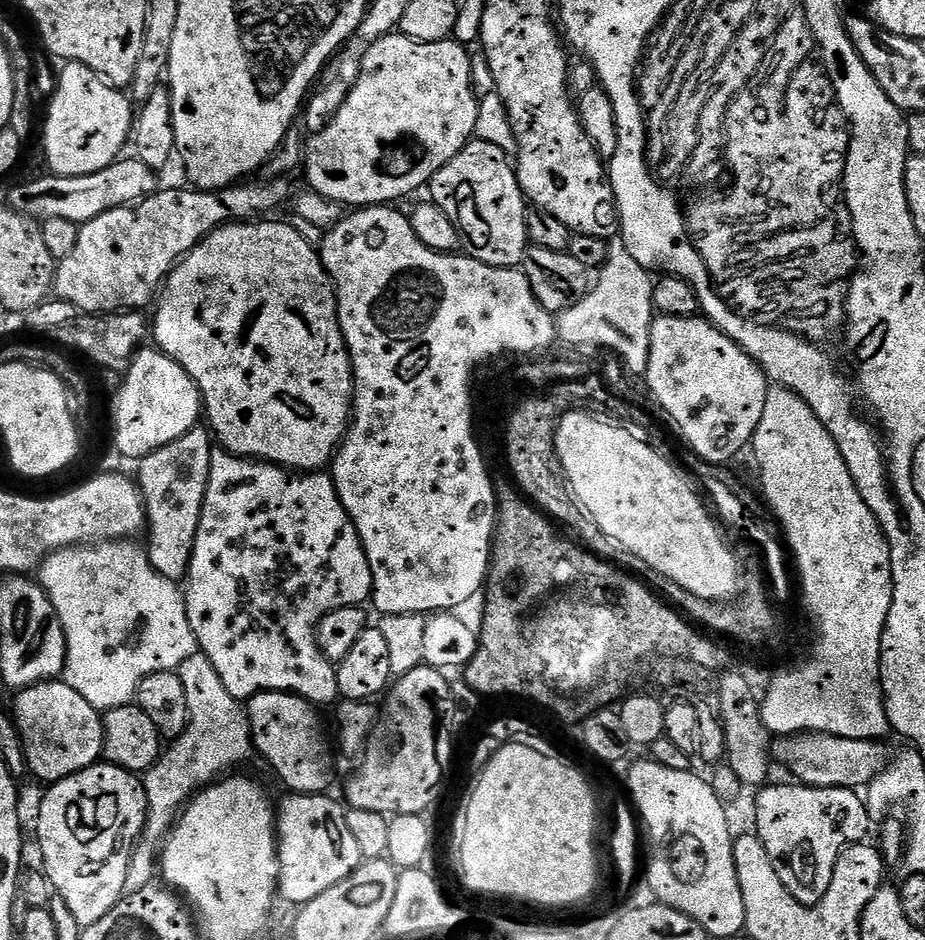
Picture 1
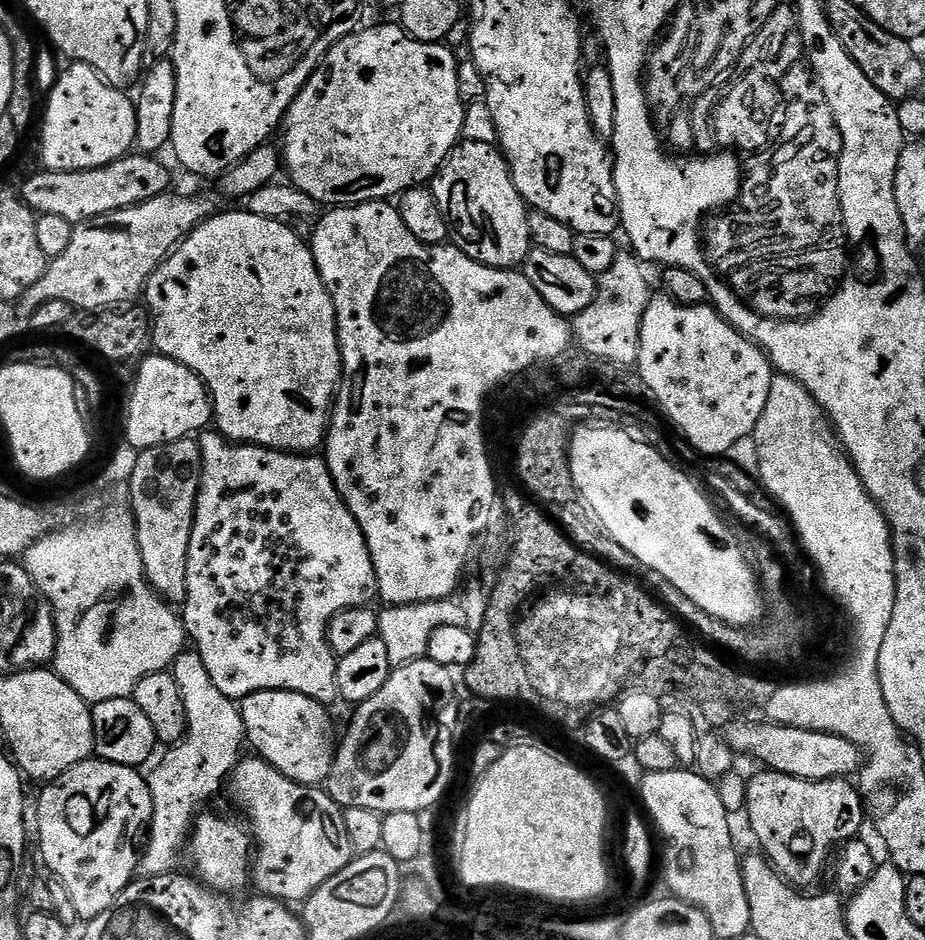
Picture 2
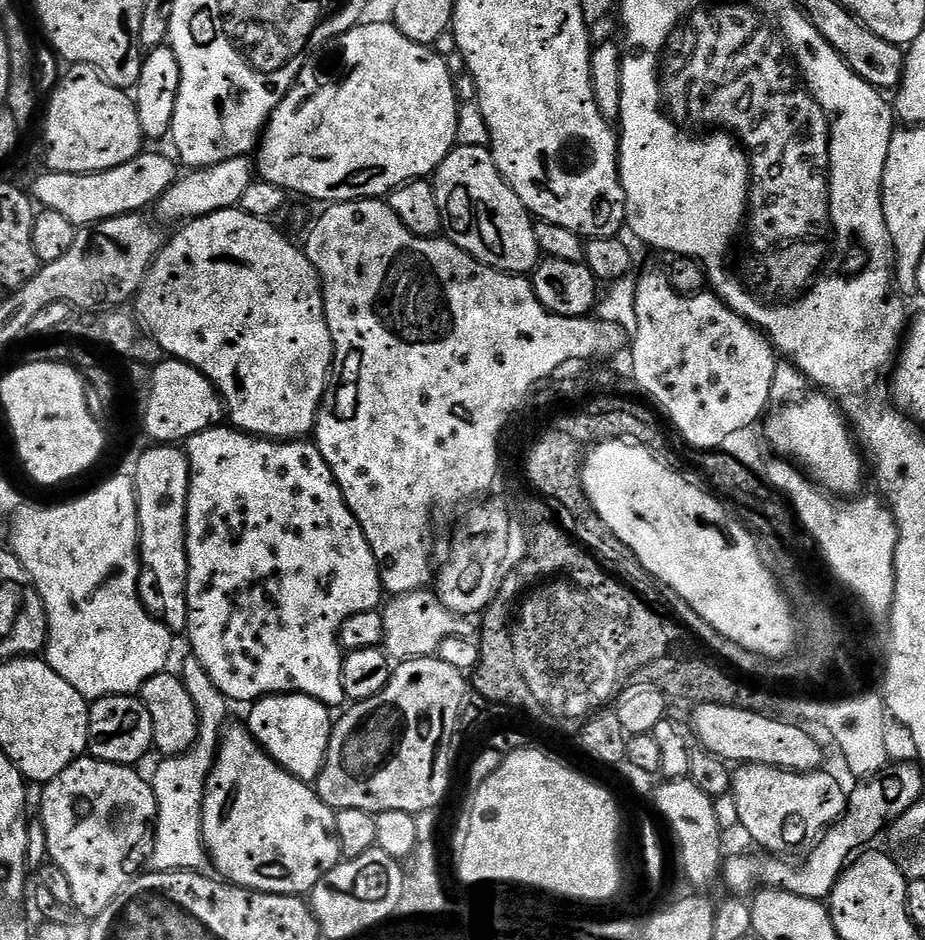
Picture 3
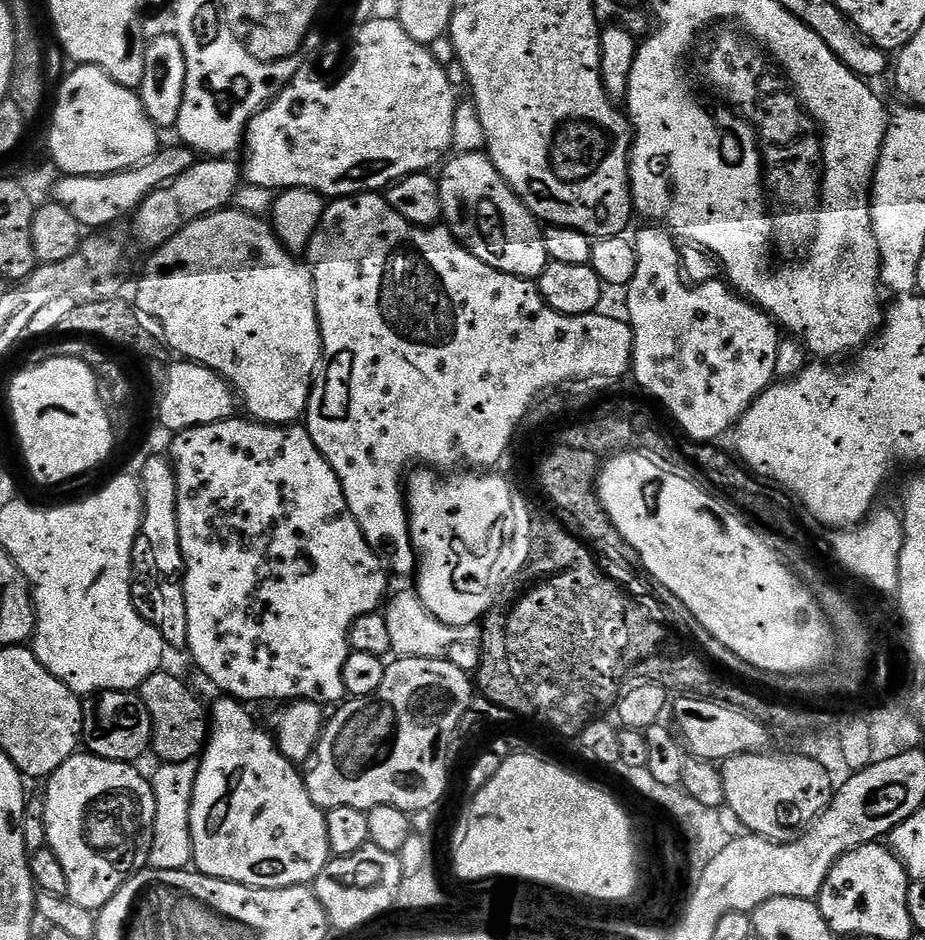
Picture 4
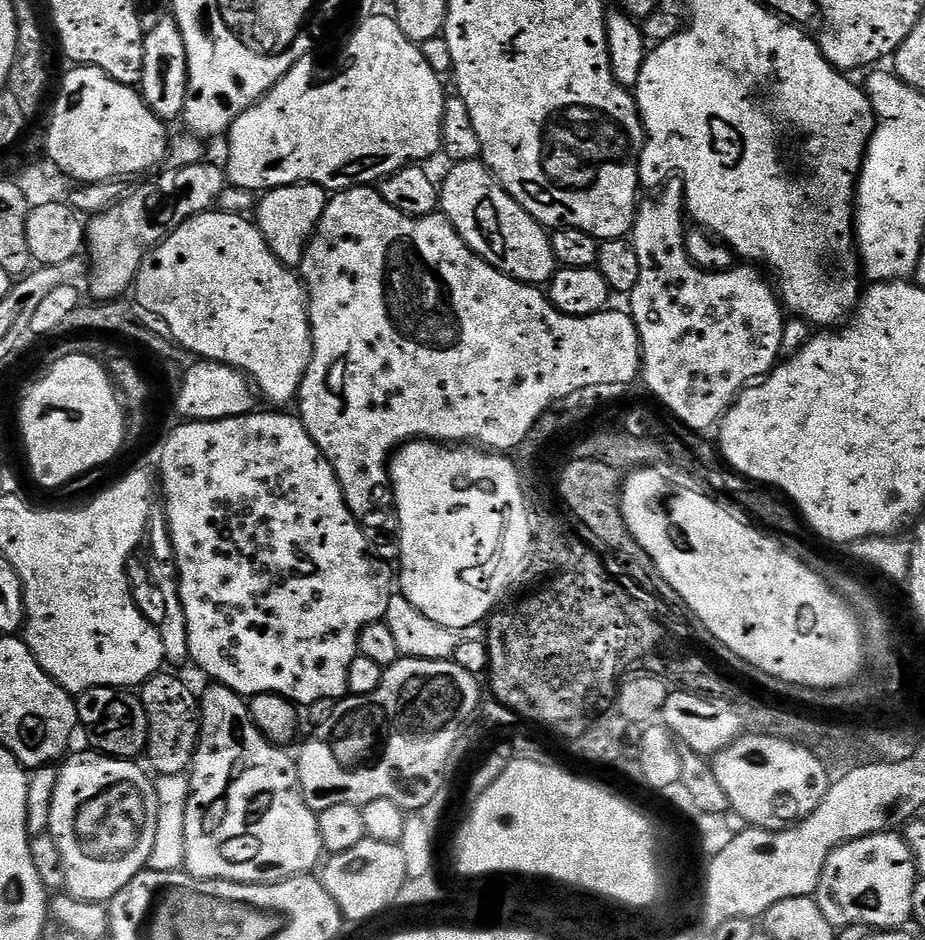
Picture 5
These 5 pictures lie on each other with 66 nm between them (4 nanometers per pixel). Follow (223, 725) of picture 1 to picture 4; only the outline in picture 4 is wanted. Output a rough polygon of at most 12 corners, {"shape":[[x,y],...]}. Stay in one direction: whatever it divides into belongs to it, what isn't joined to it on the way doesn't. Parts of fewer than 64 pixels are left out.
{"shape":[[196,760],[159,765],[148,864],[192,864]]}

